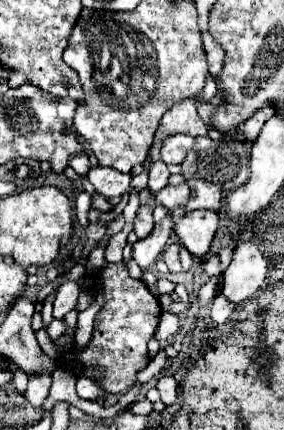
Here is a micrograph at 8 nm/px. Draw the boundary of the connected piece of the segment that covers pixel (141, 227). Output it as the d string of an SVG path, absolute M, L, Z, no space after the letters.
M140 206L134 220L134 232L138 234L138 238L146 238L152 232L152 228L154 228L152 210L148 206Z

